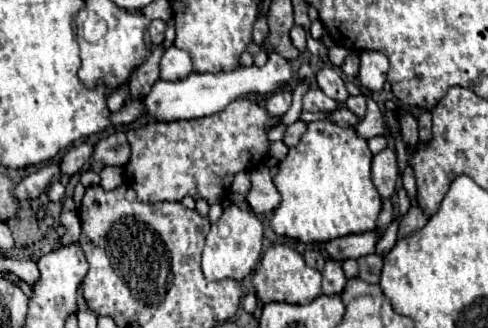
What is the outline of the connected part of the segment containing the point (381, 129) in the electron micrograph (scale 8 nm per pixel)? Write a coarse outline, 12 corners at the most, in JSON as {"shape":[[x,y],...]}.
{"shape":[[368,94],[366,118],[356,130],[366,140],[390,136],[386,118]]}

